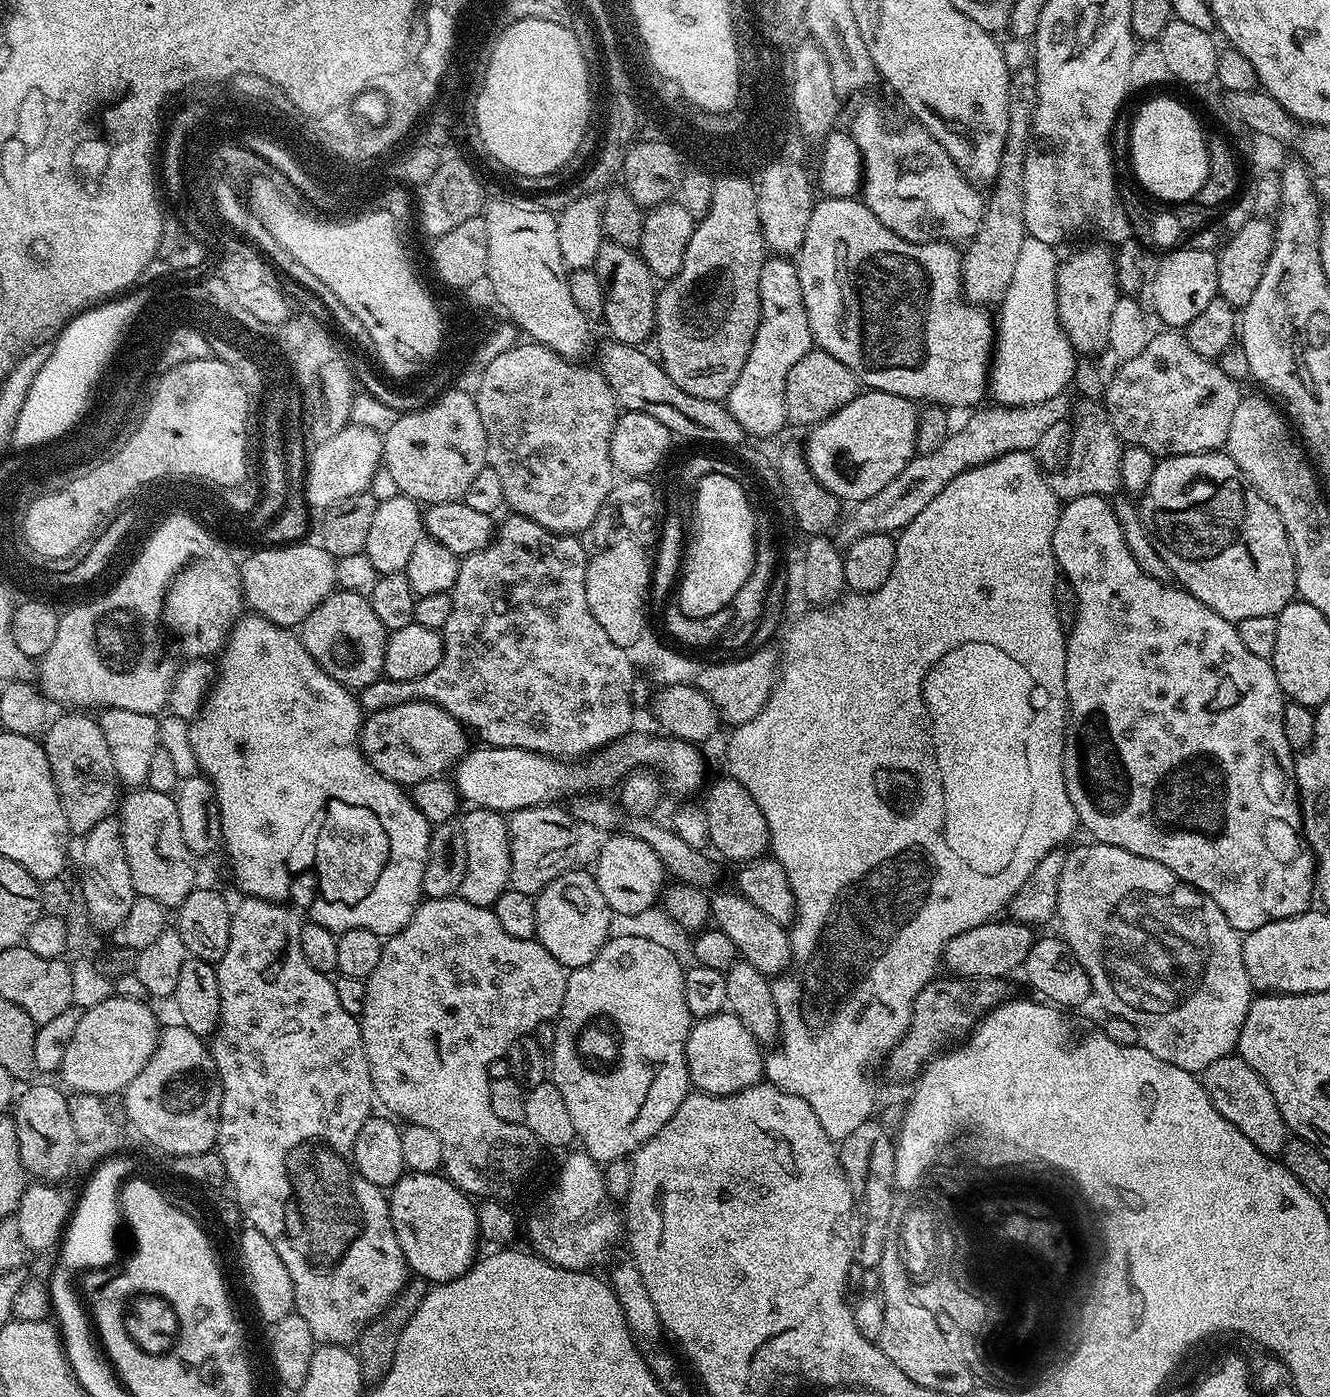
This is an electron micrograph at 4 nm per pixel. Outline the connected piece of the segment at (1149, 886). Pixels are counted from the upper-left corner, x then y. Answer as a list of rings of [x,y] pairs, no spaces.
[[[1087,842],[1081,848],[1069,851],[1064,857],[1062,876],[1058,878],[1058,902],[1056,903],[1057,919],[1060,920],[1059,935],[1068,943],[1070,950],[1082,962],[1082,970],[1092,983],[1095,999],[1104,1003],[1105,1013],[1108,1016],[1126,1018],[1138,1030],[1139,1045],[1150,1050],[1154,1058],[1162,1058],[1162,1062],[1170,1062],[1170,1066],[1178,1066],[1178,1070],[1186,1070],[1193,1074],[1203,1074],[1210,1062],[1218,1062],[1218,1058],[1231,1056],[1237,1051],[1236,1043],[1242,1034],[1242,1022],[1246,1022],[1248,1008],[1254,999],[1254,989],[1250,978],[1246,974],[1246,966],[1242,962],[1242,946],[1244,945],[1241,933],[1218,910],[1218,902],[1214,902],[1206,894],[1189,884],[1179,880],[1174,873],[1166,870],[1162,862],[1154,862],[1150,858],[1142,858],[1138,854],[1130,854],[1130,850],[1122,850],[1118,846]]]

